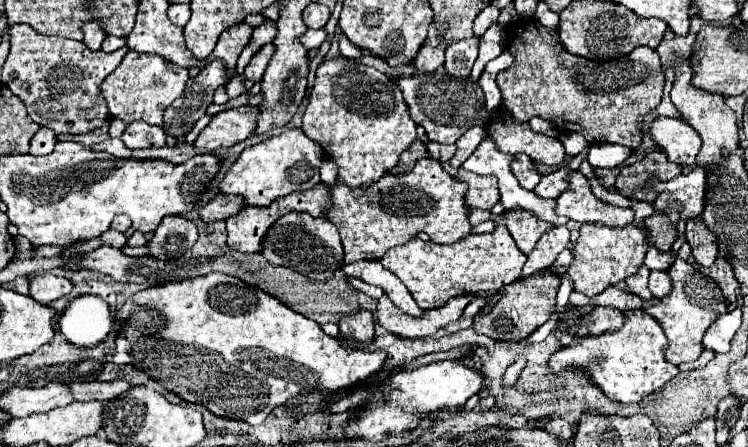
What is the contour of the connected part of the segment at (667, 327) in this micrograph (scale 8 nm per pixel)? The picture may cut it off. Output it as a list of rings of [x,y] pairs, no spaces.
[[[676,257],[672,267],[668,269],[668,275],[672,279],[672,293],[668,297],[664,297],[660,305],[646,309],[646,313],[656,317],[656,321],[662,325],[662,329],[670,341],[666,359],[674,365],[680,365],[686,361],[694,361],[704,351],[704,347],[702,347],[704,331],[716,319],[716,315],[726,313],[728,307],[724,303],[724,297],[722,297],[722,291],[718,289],[718,285],[712,279],[708,279],[706,275],[702,275],[688,261]]]

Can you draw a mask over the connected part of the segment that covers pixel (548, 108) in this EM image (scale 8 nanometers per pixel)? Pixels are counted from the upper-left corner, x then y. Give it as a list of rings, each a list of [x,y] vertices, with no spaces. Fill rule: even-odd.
[[[518,21],[508,27],[506,49],[514,53],[514,65],[498,73],[502,109],[518,121],[542,117],[558,131],[578,131],[590,143],[620,143],[638,149],[642,141],[642,117],[662,99],[664,73],[660,57],[650,47],[636,47],[622,59],[592,61],[568,53],[554,29],[538,21]]]

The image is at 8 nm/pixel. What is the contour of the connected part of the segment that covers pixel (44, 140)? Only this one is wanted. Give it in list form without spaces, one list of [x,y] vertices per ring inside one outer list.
[[[40,127],[38,133],[30,141],[30,153],[34,155],[48,155],[54,150],[57,137],[52,137],[52,130],[48,127]]]

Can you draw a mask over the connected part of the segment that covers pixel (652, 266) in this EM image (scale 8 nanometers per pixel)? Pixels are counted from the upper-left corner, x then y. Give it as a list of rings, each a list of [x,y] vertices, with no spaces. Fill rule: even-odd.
[[[650,245],[644,258],[644,265],[650,270],[667,270],[671,266],[673,257],[672,251],[668,253],[656,252],[656,248]]]

